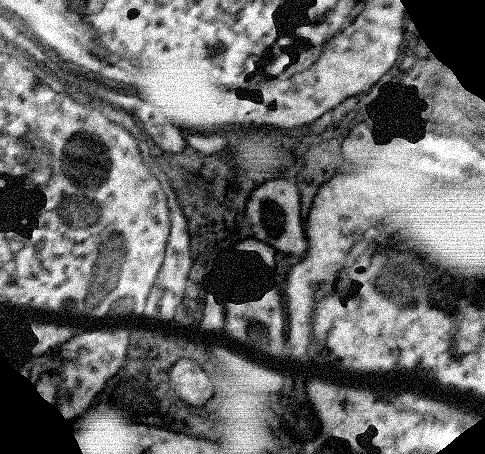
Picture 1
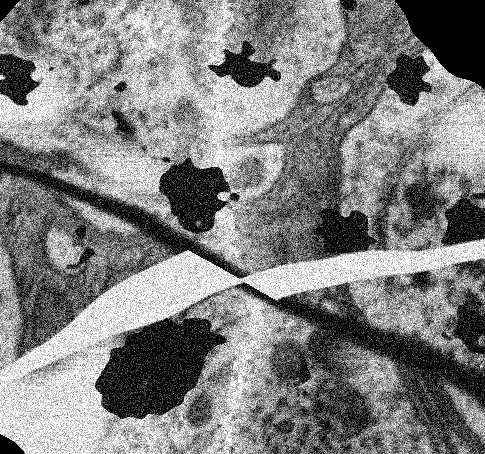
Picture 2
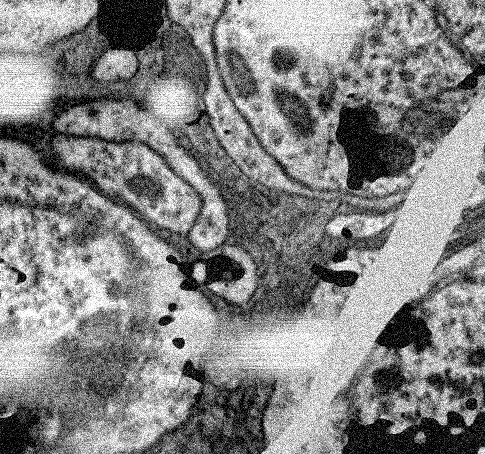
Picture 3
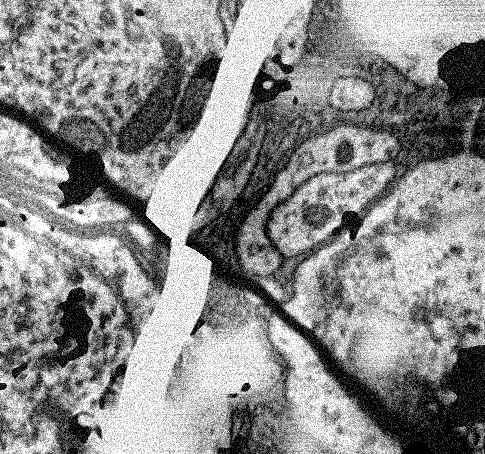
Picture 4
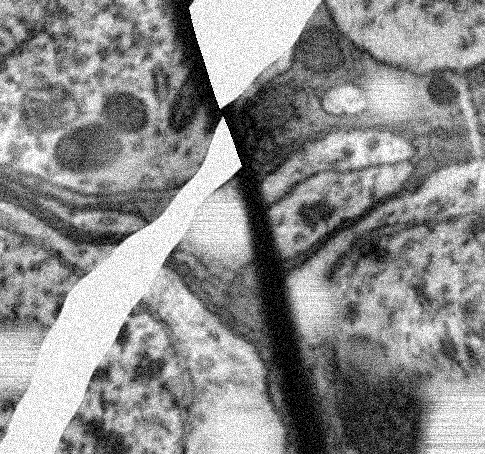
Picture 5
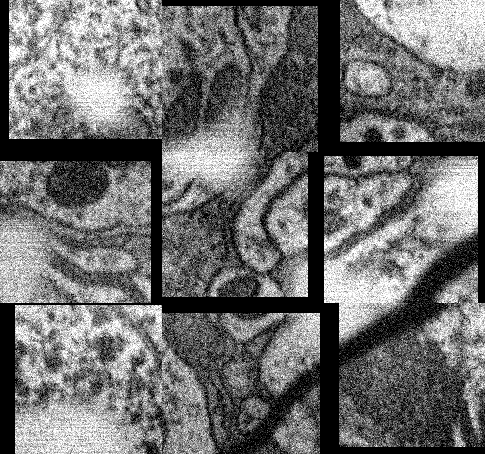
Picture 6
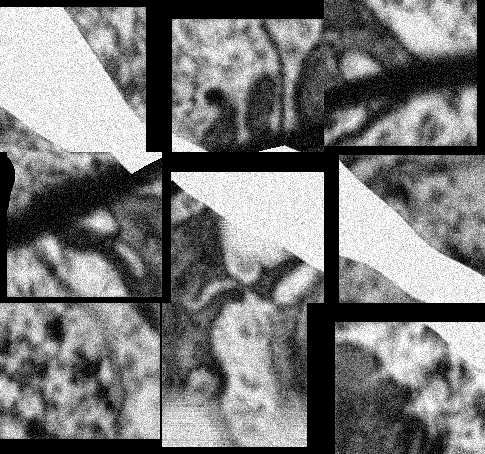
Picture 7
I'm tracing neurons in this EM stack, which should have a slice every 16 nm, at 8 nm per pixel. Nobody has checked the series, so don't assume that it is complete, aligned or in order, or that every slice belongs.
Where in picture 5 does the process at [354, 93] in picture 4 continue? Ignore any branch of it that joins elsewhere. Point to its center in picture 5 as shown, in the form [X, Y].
[341, 100]

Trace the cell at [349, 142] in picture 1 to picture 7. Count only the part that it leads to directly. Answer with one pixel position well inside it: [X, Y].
[202, 383]

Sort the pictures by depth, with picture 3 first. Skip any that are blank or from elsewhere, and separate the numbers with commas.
3, 2, 5, 7, 1, 6, 4

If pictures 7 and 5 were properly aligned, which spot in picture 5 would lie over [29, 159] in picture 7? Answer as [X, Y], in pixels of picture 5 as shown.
[24, 74]

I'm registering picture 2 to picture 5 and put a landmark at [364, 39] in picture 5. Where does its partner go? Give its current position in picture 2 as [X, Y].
[11, 289]

